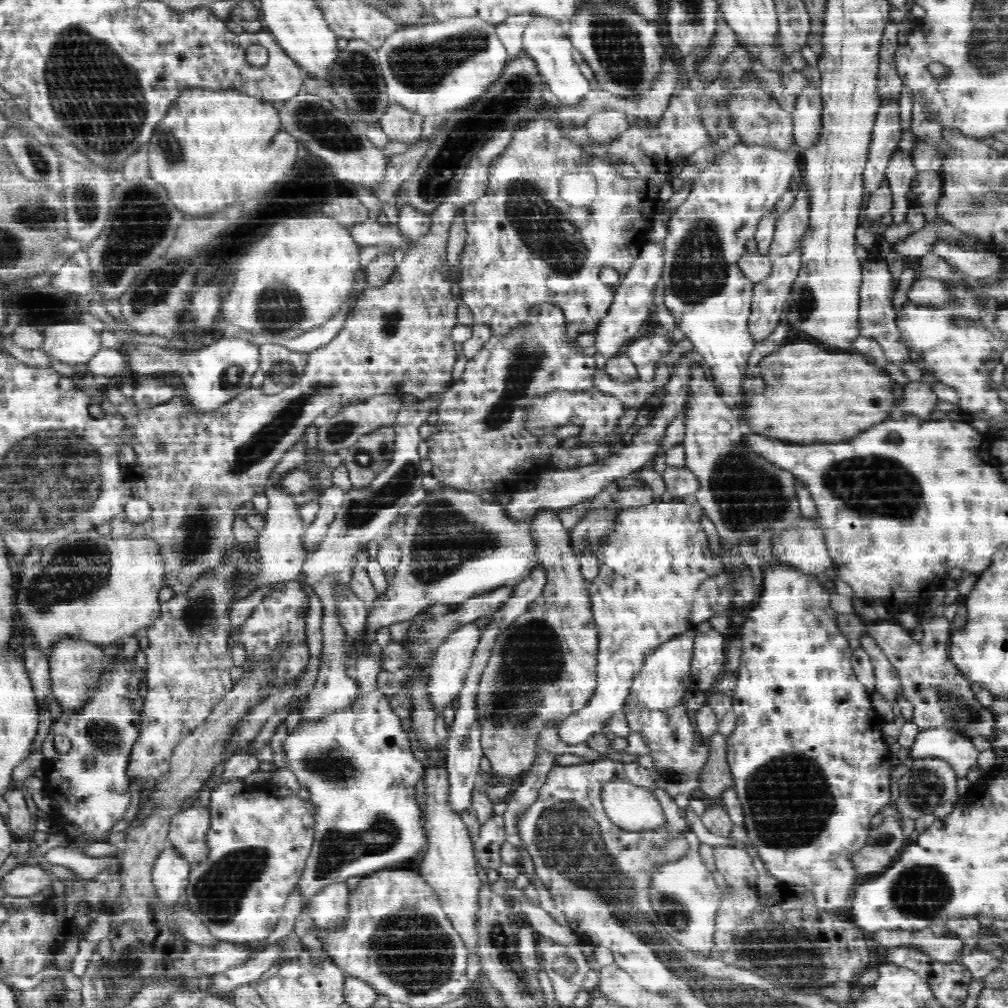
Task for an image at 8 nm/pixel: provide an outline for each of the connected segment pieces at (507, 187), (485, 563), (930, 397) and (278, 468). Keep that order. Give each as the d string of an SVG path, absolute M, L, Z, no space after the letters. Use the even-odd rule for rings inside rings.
M684 87L676 89L671 96L670 103L666 112L662 114L660 123L658 126L648 124L645 128L642 123L640 126L638 123L631 123L631 126L622 132L622 136L618 136L616 140L609 142L610 156L608 158L596 157L596 155L590 155L589 161L584 156L584 149L582 146L576 144L574 140L569 139L564 134L560 133L560 127L554 126L554 120L534 120L530 124L526 124L524 128L516 130L512 142L508 145L508 148L504 149L504 152L495 158L490 166L490 175L488 180L487 193L483 197L478 198L477 201L463 206L462 213L464 215L465 227L467 230L466 246L462 251L459 263L461 266L461 299L464 304L468 305L468 308L472 311L473 320L475 323L489 324L491 328L491 334L501 335L512 330L513 327L523 325L527 321L527 311L536 302L551 301L552 303L558 303L563 309L563 313L566 315L566 329L568 333L580 334L583 332L595 332L596 328L600 324L600 321L608 314L612 298L616 292L617 286L611 286L602 283L600 281L600 272L602 268L614 268L619 274L619 278L624 278L633 262L635 261L637 249L640 245L647 243L646 232L648 232L648 226L652 219L658 217L656 208L658 208L658 202L660 202L660 190L664 188L664 184L668 184L669 174L678 162L678 160L685 160L685 164L689 161L690 156L704 148L704 146L711 145L711 139L708 135L708 130L702 123L699 103L701 100L700 94L694 89ZM616 162L623 162L632 165L636 169L636 177L624 178L617 174L614 168Z
M441 487L438 490L425 491L424 498L408 513L405 520L405 527L403 528L402 538L400 539L399 549L401 550L400 560L395 572L394 577L389 578L388 590L380 594L378 600L374 601L374 604L370 606L370 614L368 614L368 624L366 624L365 639L370 643L376 636L376 631L382 627L389 627L395 623L401 623L403 621L414 620L416 616L427 608L434 606L434 604L446 604L459 606L466 600L476 597L478 594L488 593L494 591L498 587L514 587L520 583L524 578L532 572L532 569L538 565L538 545L536 545L536 539L534 539L534 533L532 533L532 518L522 517L521 519L514 519L510 513L504 514L504 506L496 502L489 500L484 502L480 500L480 496L474 493L468 492L466 489L453 489L452 487Z
M924 371L922 382L908 384L908 388L904 390L904 400L898 402L898 410L926 418L934 410L934 404L936 404L936 394L932 392L932 382L936 382L936 378L932 378L932 374Z
M300 437L294 446L290 446L281 458L280 462L276 464L268 484L265 488L265 494L268 498L268 509L265 516L265 525L263 530L259 532L258 540L255 545L255 551L258 558L262 558L262 568L264 570L257 570L256 574L249 575L251 584L255 590L262 588L262 586L272 585L274 583L289 582L289 580L296 580L299 578L303 562L305 560L305 550L303 547L303 540L306 530L304 524L296 513L296 505L299 505L300 499L292 494L286 494L279 486L279 480L283 474L289 470L296 469L299 464L305 462L305 442L303 437Z

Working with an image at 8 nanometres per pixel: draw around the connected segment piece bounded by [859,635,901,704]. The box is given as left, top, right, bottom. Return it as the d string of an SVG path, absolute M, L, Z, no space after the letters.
M864 635L860 639L860 647L866 651L875 672L875 690L882 694L889 704L897 702L896 696L901 694L900 679L890 660L881 652L878 644L870 635Z

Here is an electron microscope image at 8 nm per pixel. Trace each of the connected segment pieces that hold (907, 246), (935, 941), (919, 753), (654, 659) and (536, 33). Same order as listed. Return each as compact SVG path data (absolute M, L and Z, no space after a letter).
M938 217L933 223L924 222L920 230L911 233L908 238L894 244L892 248L899 254L920 258L930 254L932 247L941 241L964 247L966 239L965 232L956 229L954 225L945 224Z
M928 928L920 930L920 932L898 932L898 930L890 930L890 932L876 932L872 938L876 938L876 942L908 942L908 946L920 946L920 950L928 950L928 955L934 956L943 962L954 962L962 955L963 940L959 936L936 936L932 934Z
M947 726L922 729L909 748L909 753L916 757L938 757L952 765L958 778L966 777L974 769L978 749L972 739L954 732Z
M693 630L672 637L646 658L641 669L637 671L636 675L633 675L632 686L624 707L664 710L682 703L686 691L696 688L696 684L690 676L695 634L696 632Z
M529 12L529 24L526 26L523 36L523 52L532 56L538 64L542 79L554 93L558 101L562 102L562 106L578 106L578 102L582 104L587 100L587 94L591 92L588 79L582 75L580 68L574 60L572 60L572 43L568 33L567 25L560 24L558 21L552 21L550 16Z

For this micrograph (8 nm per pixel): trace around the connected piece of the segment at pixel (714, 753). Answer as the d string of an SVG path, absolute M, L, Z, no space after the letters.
M718 731L709 739L708 754L710 758L702 770L700 788L711 798L711 802L718 802L724 790L735 784L727 762L727 739Z

